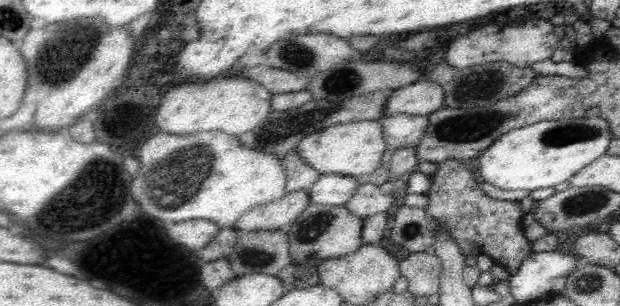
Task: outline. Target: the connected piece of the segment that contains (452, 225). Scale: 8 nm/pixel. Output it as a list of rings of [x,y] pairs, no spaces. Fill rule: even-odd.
[[[445,160],[439,163],[434,176],[430,177],[432,184],[430,188],[425,192],[428,197],[425,211],[429,217],[430,222],[439,222],[441,226],[447,228],[448,234],[452,237],[452,240],[461,248],[464,256],[471,254],[470,248],[477,246],[479,250],[482,250],[482,255],[488,255],[491,257],[496,265],[504,266],[506,274],[512,275],[517,270],[523,260],[526,260],[530,254],[532,254],[532,242],[526,239],[525,229],[522,227],[522,219],[526,214],[522,211],[519,201],[504,201],[492,199],[480,187],[478,187],[478,181],[476,180],[476,169],[473,172],[472,164],[473,160]]]

